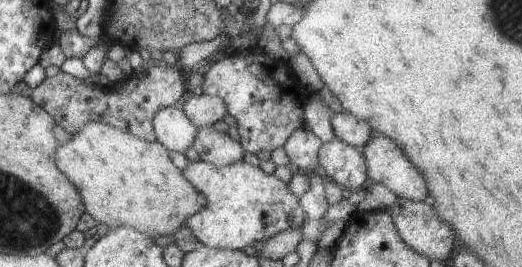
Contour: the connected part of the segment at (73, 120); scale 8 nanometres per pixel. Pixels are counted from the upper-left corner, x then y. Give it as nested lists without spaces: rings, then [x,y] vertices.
[[[146,62],[114,87],[95,89],[68,73],[58,71],[32,89],[29,98],[44,109],[68,134],[79,131],[86,123],[102,123],[126,131],[146,142],[155,140],[153,118],[158,109],[179,104],[187,95],[182,70],[176,65]]]

